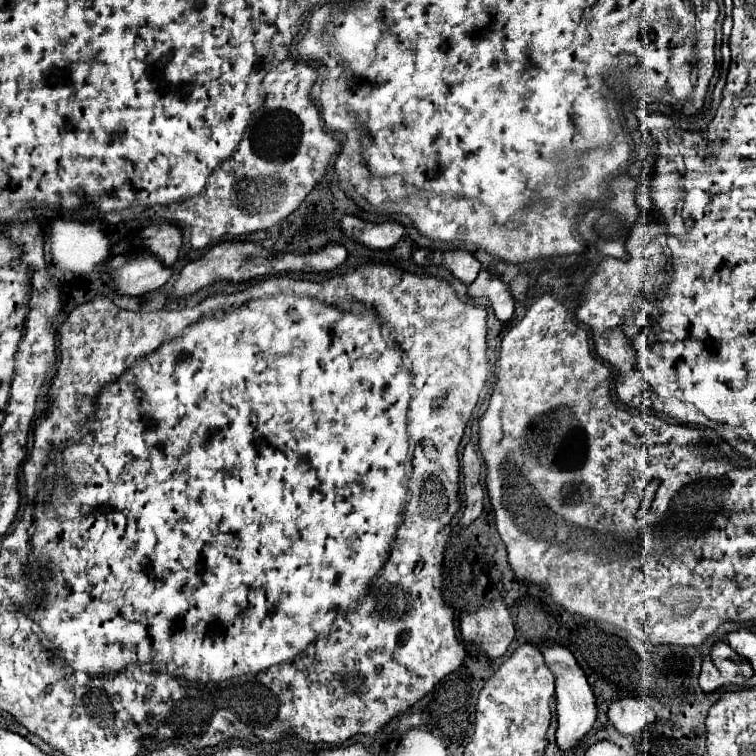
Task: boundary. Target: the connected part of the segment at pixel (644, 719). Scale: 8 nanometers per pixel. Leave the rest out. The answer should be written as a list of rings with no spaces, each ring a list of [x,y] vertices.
[[[622,697],[610,703],[608,719],[622,735],[636,735],[642,733],[646,727],[650,727],[656,715],[654,709],[644,699]]]

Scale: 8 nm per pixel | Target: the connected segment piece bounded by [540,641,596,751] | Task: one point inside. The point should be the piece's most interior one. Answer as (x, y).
(576, 711)

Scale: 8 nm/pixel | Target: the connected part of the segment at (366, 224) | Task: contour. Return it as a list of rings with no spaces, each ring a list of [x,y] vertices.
[[[346,215],[342,219],[342,231],[370,247],[370,249],[390,249],[398,243],[398,239],[404,233],[404,225],[396,223],[396,221],[384,221],[384,223],[370,223],[370,221],[362,221],[356,215]]]

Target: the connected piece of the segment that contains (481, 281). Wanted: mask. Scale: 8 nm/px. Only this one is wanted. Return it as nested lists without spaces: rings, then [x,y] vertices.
[[[482,269],[476,277],[476,281],[468,285],[468,295],[474,299],[486,297],[490,307],[494,309],[496,317],[504,323],[510,321],[510,317],[514,313],[514,299],[512,299],[510,289],[498,275],[492,275],[490,271]]]

